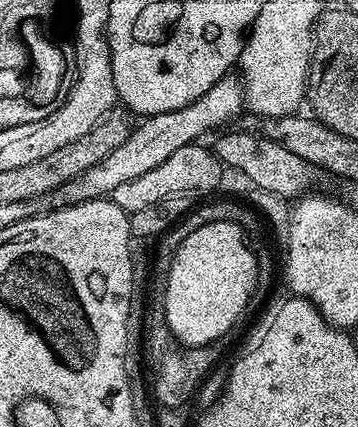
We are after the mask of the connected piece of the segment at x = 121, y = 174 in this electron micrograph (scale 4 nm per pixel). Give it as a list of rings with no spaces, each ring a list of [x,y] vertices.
[[[237,74],[225,75],[220,81],[216,81],[216,85],[212,85],[212,89],[208,89],[208,93],[204,93],[204,97],[196,97],[196,101],[184,105],[184,109],[176,109],[168,113],[156,113],[143,118],[139,122],[142,124],[139,127],[137,124],[131,130],[129,137],[124,141],[124,145],[120,145],[120,149],[108,153],[108,157],[104,157],[104,161],[100,161],[100,165],[92,165],[92,169],[88,169],[86,173],[80,173],[80,177],[76,177],[76,181],[68,181],[68,185],[60,185],[60,189],[55,191],[52,196],[53,202],[56,201],[55,204],[58,205],[69,205],[71,203],[83,203],[89,199],[104,199],[113,196],[114,190],[119,185],[124,185],[124,181],[132,181],[143,173],[148,173],[148,169],[156,169],[156,165],[168,161],[168,157],[172,157],[172,153],[176,153],[176,149],[184,149],[190,143],[198,143],[201,140],[201,135],[206,135],[209,131],[215,130],[214,132],[217,132],[222,129],[217,129],[217,127],[232,122],[241,111],[244,111],[243,84]]]

